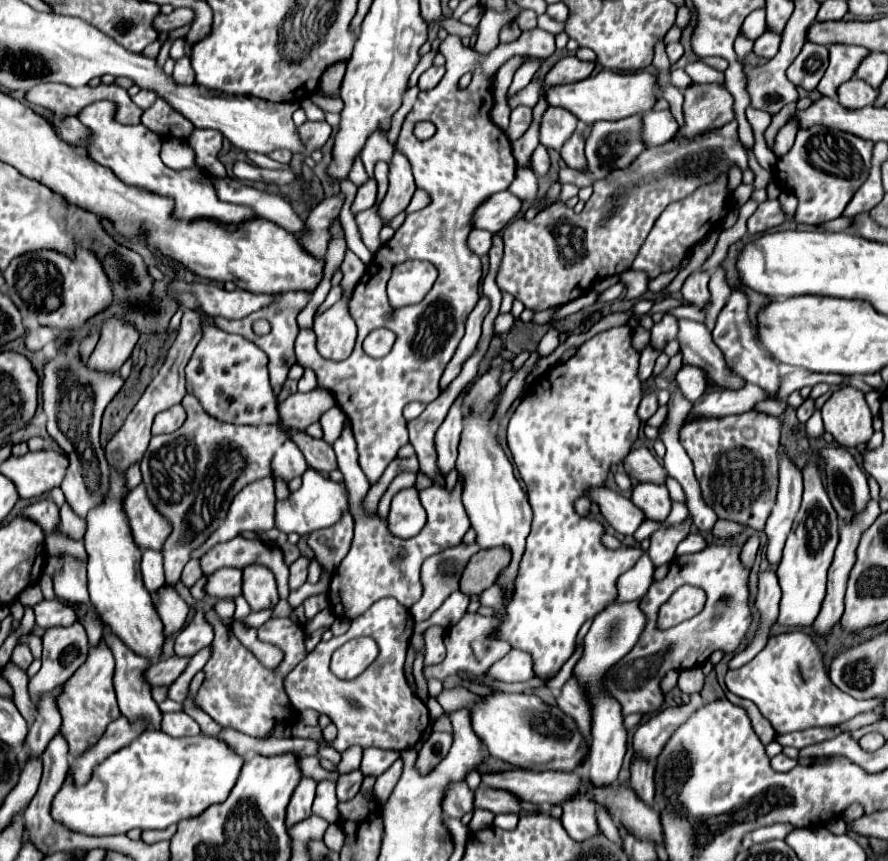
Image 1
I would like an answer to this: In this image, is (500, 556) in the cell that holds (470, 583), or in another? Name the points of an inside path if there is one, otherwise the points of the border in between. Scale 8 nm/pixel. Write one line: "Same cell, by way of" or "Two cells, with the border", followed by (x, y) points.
Same cell, by way of (482, 568)

